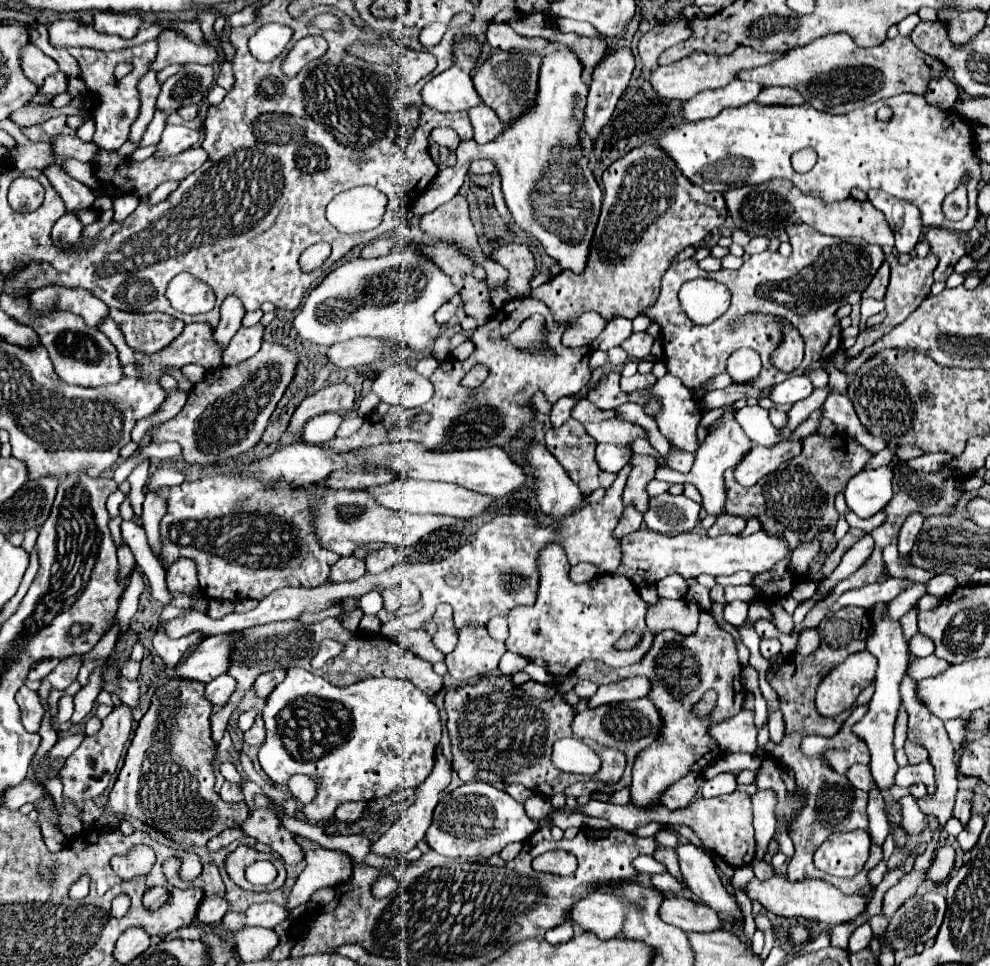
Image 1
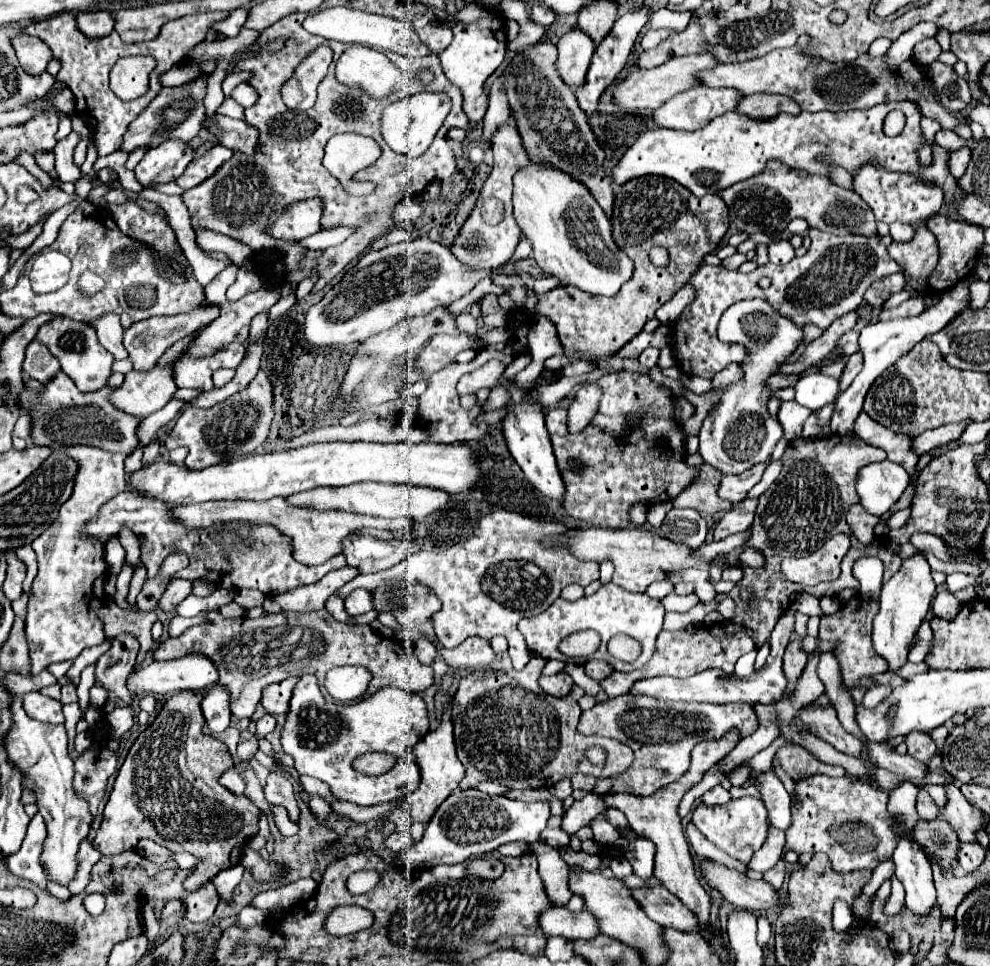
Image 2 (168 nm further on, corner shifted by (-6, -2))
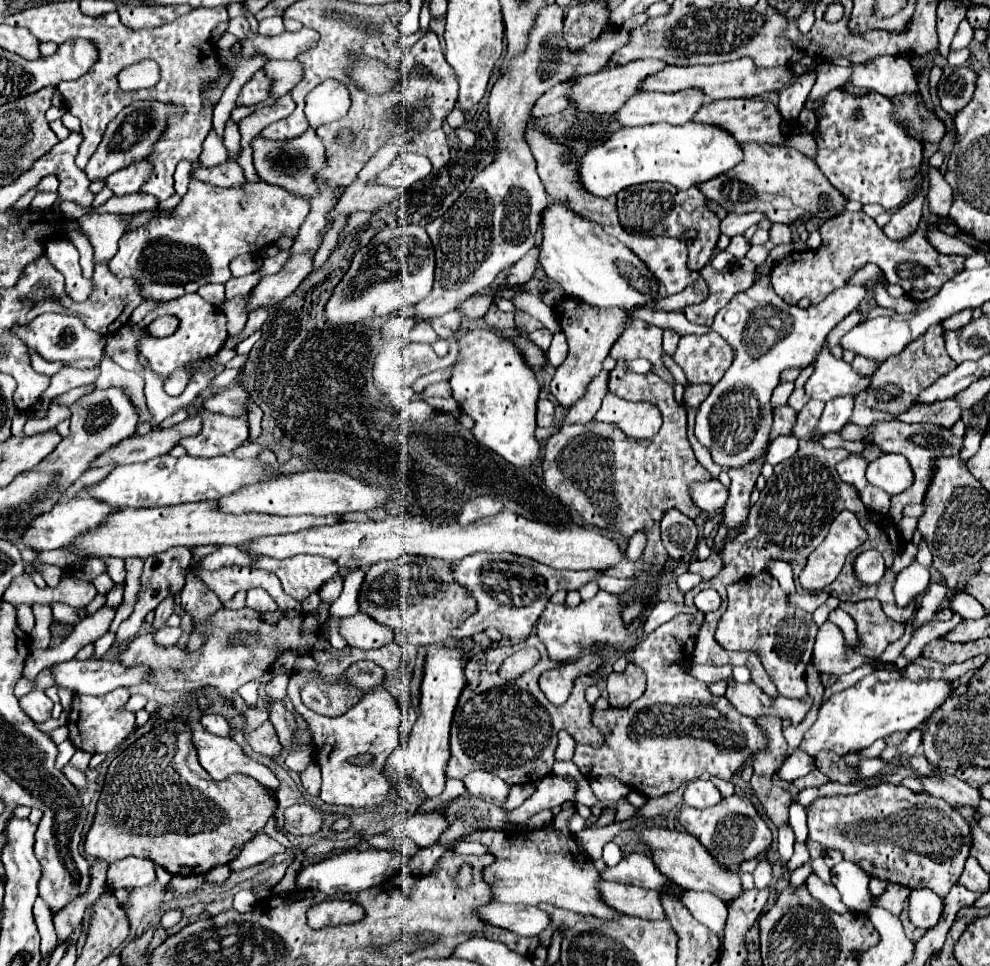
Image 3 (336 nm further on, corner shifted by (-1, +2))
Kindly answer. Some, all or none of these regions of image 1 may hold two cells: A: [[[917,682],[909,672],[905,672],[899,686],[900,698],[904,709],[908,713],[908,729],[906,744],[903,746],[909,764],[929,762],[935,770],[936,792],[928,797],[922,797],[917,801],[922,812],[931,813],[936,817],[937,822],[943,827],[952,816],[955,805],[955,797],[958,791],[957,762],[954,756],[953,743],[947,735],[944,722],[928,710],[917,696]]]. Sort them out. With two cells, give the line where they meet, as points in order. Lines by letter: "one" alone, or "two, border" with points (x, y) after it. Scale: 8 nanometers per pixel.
A: two, border (908, 740), (921, 745), (927, 751), (929, 761)

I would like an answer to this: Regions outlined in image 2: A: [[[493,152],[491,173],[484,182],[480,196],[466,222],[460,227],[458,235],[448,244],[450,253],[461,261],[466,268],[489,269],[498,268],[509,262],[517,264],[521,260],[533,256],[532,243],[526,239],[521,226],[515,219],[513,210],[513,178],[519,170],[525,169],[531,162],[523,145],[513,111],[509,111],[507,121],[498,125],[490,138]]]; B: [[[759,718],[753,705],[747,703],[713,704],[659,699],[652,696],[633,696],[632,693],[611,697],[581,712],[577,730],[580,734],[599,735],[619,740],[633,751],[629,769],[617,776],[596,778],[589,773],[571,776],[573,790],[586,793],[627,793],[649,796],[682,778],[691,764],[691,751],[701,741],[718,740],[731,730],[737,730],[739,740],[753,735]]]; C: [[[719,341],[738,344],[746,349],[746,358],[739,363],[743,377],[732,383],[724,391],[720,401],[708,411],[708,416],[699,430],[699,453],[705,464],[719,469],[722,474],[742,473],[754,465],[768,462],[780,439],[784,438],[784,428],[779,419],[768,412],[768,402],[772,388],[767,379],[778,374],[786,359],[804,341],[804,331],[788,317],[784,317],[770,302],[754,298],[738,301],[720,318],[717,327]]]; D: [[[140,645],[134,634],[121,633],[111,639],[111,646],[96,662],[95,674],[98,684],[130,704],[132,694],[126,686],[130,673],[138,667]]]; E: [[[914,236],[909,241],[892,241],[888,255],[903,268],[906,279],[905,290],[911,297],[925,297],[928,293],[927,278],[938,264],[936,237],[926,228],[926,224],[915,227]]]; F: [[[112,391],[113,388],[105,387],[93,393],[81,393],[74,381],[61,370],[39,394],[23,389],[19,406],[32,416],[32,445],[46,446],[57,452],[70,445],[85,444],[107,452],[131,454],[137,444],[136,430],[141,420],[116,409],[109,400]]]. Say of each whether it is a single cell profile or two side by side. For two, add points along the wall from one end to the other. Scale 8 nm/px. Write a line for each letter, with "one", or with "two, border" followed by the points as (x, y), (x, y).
A: two, border (524, 235), (517, 243), (508, 261)
B: one
C: one
D: one
E: one
F: one

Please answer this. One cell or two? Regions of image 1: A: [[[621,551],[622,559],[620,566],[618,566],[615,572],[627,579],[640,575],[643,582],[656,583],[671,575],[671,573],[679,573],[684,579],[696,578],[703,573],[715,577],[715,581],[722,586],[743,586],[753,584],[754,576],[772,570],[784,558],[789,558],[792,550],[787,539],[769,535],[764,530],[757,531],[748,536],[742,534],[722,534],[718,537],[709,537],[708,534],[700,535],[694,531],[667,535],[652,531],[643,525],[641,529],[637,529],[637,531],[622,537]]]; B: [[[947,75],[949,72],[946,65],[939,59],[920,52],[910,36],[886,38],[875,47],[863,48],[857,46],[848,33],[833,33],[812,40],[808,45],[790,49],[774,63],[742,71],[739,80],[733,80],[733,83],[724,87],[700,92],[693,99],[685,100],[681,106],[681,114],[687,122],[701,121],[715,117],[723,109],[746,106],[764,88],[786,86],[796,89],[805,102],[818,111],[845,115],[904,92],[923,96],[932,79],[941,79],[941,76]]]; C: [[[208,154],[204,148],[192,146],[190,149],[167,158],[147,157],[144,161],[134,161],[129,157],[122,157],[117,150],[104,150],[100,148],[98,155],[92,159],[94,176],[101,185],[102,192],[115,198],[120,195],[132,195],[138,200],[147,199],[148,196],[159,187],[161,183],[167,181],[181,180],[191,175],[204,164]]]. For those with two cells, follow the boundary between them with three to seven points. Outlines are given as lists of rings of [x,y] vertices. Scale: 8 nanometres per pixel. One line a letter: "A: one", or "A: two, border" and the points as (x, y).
A: two, border (755, 575), (748, 571), (738, 571), (730, 575), (719, 575), (716, 578)
B: two, border (739, 80), (760, 82), (765, 87)
C: one

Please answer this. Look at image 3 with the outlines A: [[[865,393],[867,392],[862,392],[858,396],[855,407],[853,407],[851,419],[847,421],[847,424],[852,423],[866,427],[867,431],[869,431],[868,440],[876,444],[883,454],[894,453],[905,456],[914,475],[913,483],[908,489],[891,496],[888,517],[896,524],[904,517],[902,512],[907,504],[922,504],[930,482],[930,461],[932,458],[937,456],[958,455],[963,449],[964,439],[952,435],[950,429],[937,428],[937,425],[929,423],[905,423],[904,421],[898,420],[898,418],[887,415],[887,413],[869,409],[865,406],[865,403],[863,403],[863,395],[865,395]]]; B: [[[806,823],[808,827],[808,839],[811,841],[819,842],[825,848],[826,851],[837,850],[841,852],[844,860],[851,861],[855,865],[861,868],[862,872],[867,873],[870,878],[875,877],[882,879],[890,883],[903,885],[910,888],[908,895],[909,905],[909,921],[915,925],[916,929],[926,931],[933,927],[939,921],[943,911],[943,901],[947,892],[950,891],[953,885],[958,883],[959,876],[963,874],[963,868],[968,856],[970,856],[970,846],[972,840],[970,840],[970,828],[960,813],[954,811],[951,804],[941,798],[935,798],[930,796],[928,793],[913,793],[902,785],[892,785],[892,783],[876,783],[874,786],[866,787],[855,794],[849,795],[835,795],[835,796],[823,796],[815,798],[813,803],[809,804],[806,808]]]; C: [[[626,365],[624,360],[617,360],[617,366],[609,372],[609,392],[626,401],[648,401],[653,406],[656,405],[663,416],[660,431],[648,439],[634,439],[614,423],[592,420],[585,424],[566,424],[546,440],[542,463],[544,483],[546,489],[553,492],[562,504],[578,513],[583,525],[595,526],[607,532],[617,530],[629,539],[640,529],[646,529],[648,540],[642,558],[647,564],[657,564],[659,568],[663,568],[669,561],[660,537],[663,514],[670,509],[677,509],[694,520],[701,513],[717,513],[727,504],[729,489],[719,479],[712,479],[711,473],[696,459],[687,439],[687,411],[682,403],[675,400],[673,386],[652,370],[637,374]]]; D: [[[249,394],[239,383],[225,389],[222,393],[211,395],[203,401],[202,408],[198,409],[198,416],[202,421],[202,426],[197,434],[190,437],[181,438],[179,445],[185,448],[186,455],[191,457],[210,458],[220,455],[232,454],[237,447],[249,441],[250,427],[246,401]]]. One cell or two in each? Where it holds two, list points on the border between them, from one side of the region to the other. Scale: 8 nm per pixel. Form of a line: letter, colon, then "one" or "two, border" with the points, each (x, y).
A: two, border (894, 419), (877, 420), (866, 428)
B: two, border (910, 888), (913, 885), (923, 883), (941, 898)
C: two, border (711, 479), (693, 483), (689, 489), (690, 499), (703, 512)
D: two, border (201, 408), (236, 416), (246, 415)

